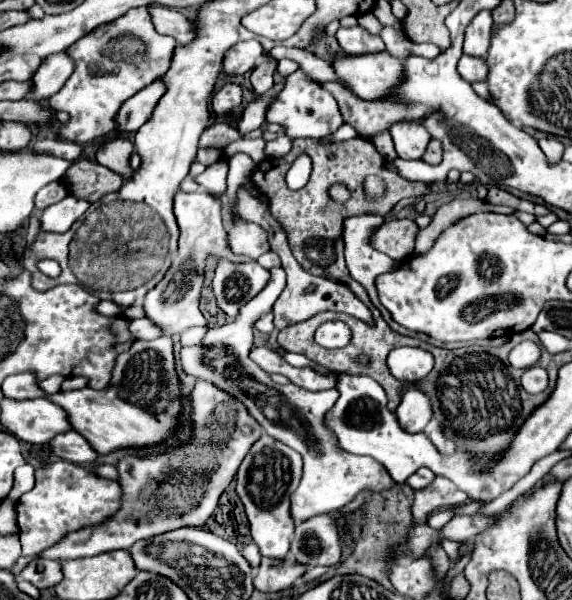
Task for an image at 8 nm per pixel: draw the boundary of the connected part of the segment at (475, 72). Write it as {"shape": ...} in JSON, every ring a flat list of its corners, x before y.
{"shape":[[463,55,463,57,459,59,457,71,459,71,459,75,461,75,467,83,473,83,473,81,485,81,485,77,487,77,487,63,485,63,483,59]]}

